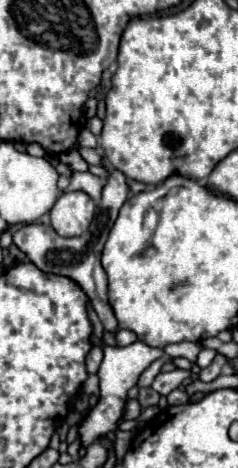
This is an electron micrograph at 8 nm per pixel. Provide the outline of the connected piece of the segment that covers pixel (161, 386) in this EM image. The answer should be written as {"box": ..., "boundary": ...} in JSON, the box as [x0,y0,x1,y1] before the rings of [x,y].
{"box":[152,368,190,396],"boundary":[[[176,368],[176,370],[170,370],[170,372],[160,372],[160,374],[156,376],[156,380],[152,382],[152,388],[154,388],[158,394],[166,396],[166,394],[170,394],[174,388],[182,386],[182,384],[188,382],[188,380],[190,380],[190,370],[180,370],[180,368]]]}

